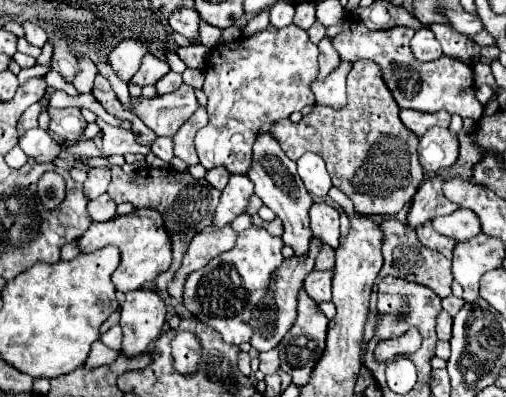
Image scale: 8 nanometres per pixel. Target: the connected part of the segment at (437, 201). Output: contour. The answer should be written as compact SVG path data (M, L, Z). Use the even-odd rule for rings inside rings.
M433 176L429 180L425 180L421 184L421 188L417 190L417 194L413 196L411 200L411 206L409 206L409 214L407 214L407 226L409 228L419 228L421 224L437 218L437 216L445 216L445 214L451 214L455 212L459 206L449 202L445 196L443 196L443 190L441 190L441 178Z

